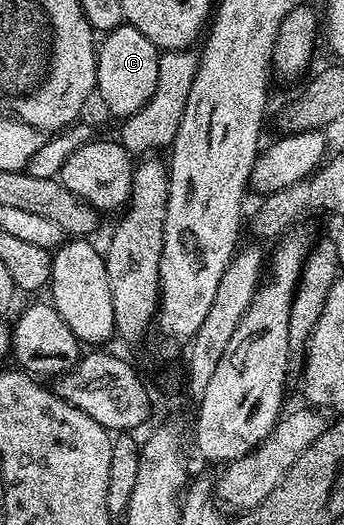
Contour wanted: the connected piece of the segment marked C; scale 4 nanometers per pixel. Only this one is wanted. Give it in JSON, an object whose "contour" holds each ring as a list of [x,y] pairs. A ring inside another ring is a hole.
{"contour":[[[128,24],[117,26],[103,38],[106,39],[103,42],[101,39],[100,45],[97,47],[98,85],[96,94],[97,97],[102,97],[103,104],[118,117],[118,120],[125,120],[140,108],[144,108],[144,104],[148,104],[152,92],[156,92],[156,72],[158,71],[160,51],[152,44],[152,40],[148,40],[148,36],[144,36],[144,32],[140,32]]]}

